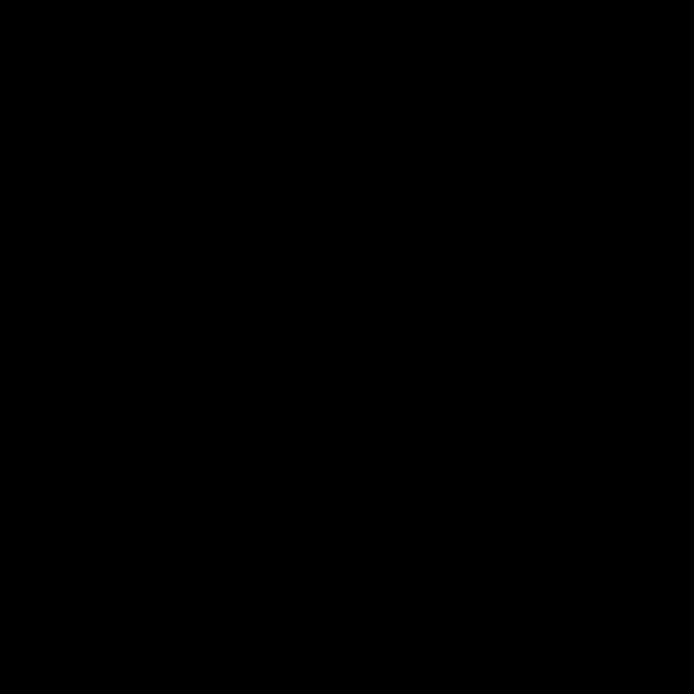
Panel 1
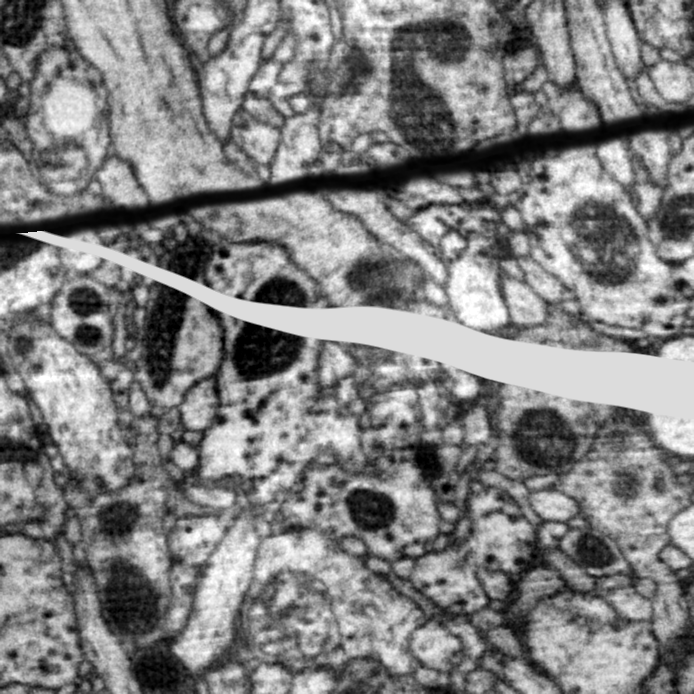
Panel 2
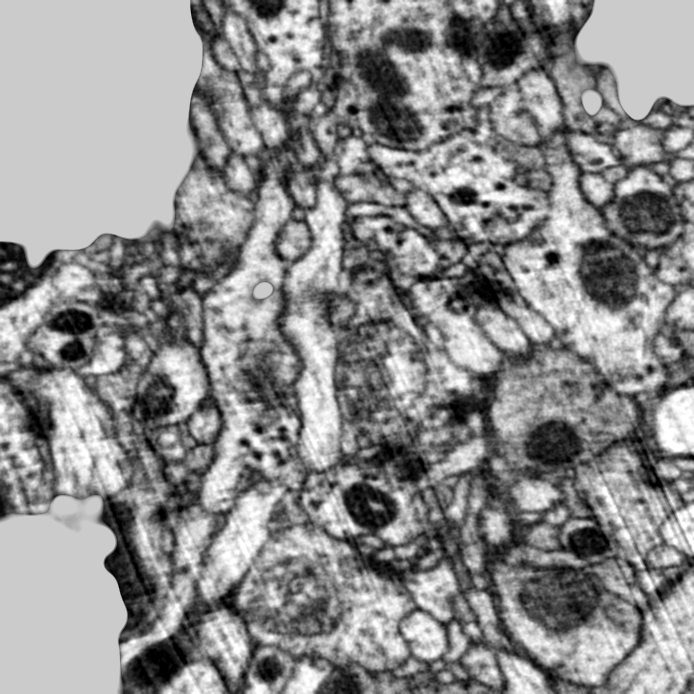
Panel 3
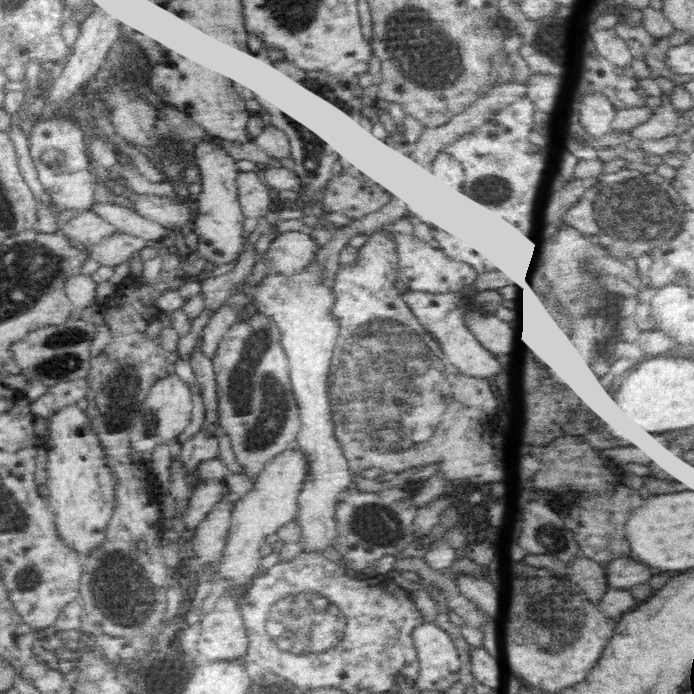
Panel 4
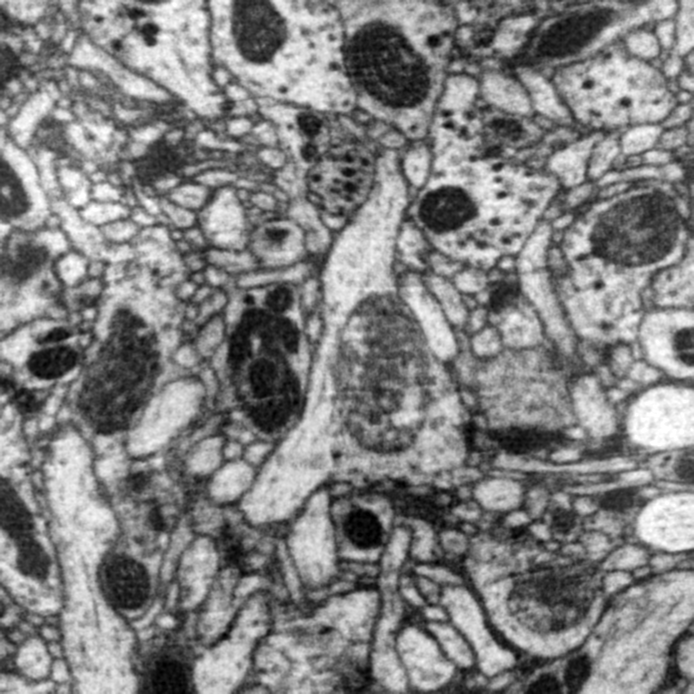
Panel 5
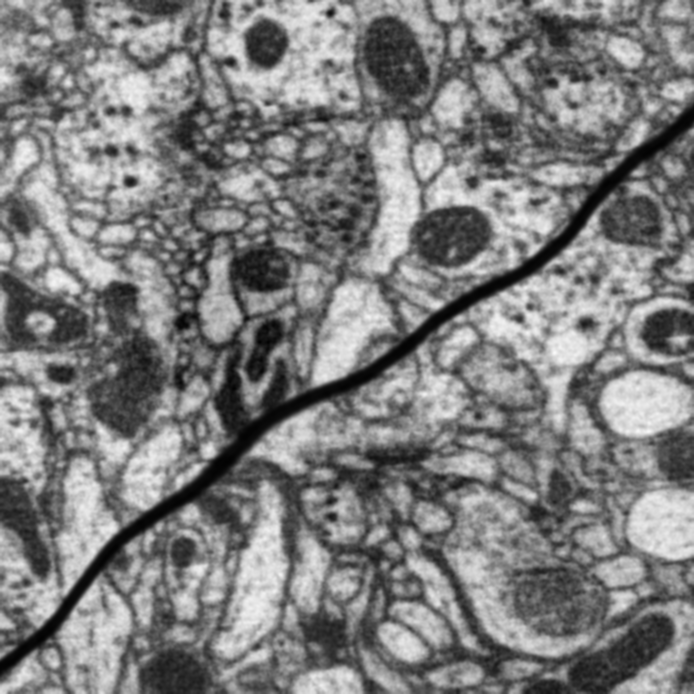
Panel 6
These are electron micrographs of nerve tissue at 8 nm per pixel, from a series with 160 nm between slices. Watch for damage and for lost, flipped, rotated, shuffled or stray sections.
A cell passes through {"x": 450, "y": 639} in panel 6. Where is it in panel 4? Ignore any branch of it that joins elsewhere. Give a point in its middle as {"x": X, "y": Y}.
{"x": 487, "y": 670}

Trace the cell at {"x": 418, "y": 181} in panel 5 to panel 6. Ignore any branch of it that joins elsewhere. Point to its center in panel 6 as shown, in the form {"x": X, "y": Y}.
{"x": 428, "y": 157}

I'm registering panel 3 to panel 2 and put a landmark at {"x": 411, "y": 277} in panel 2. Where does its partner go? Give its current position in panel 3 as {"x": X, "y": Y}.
{"x": 413, "y": 330}

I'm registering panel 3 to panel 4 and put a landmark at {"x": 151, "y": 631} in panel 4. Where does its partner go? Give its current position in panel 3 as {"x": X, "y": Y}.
{"x": 144, "y": 624}

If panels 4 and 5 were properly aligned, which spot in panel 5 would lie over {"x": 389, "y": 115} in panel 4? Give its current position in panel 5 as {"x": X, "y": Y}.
{"x": 361, "y": 130}

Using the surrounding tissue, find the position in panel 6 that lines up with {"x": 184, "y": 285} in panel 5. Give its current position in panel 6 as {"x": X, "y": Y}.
{"x": 180, "y": 309}

